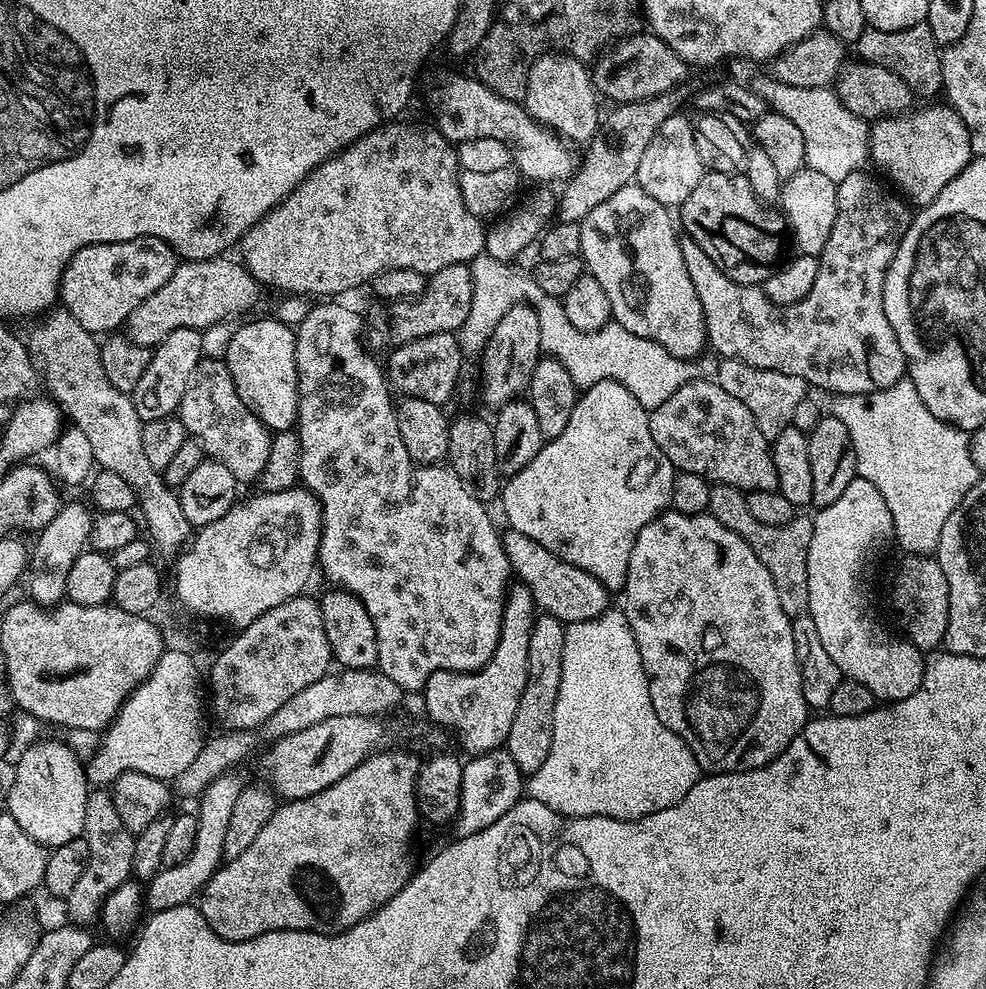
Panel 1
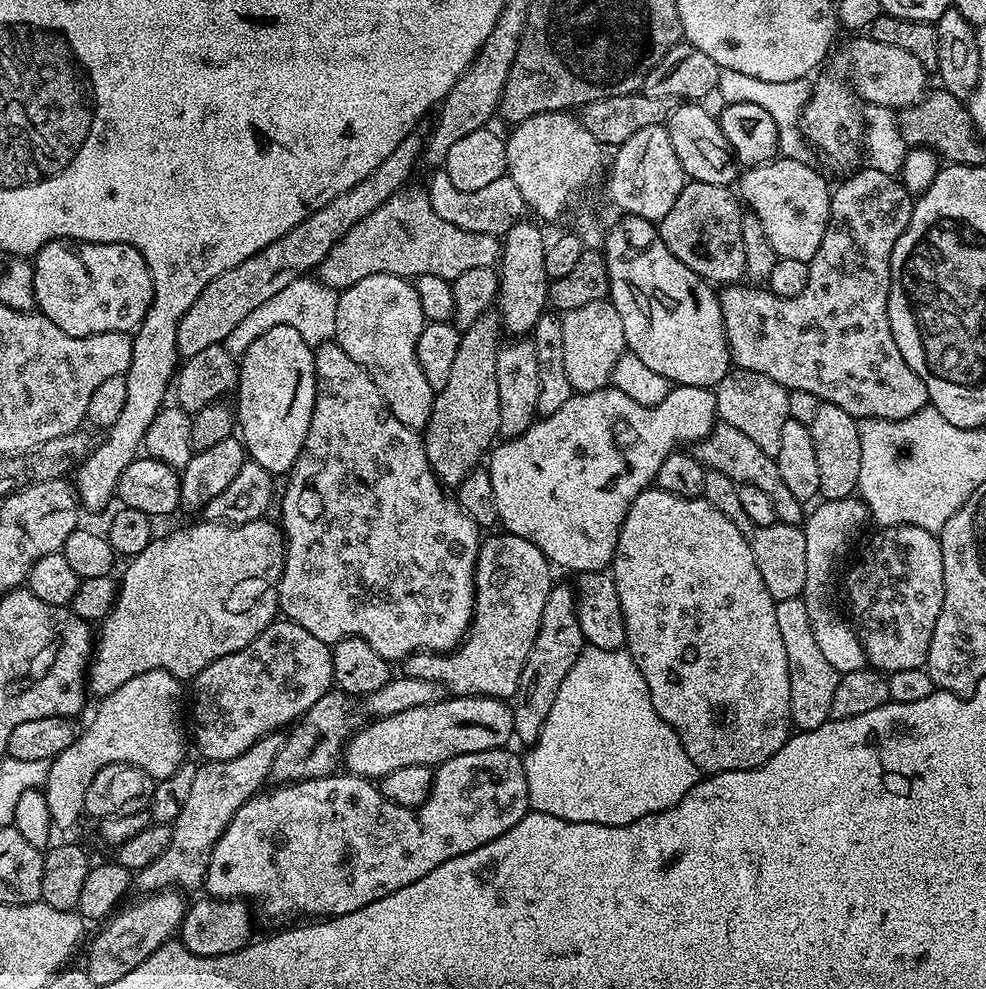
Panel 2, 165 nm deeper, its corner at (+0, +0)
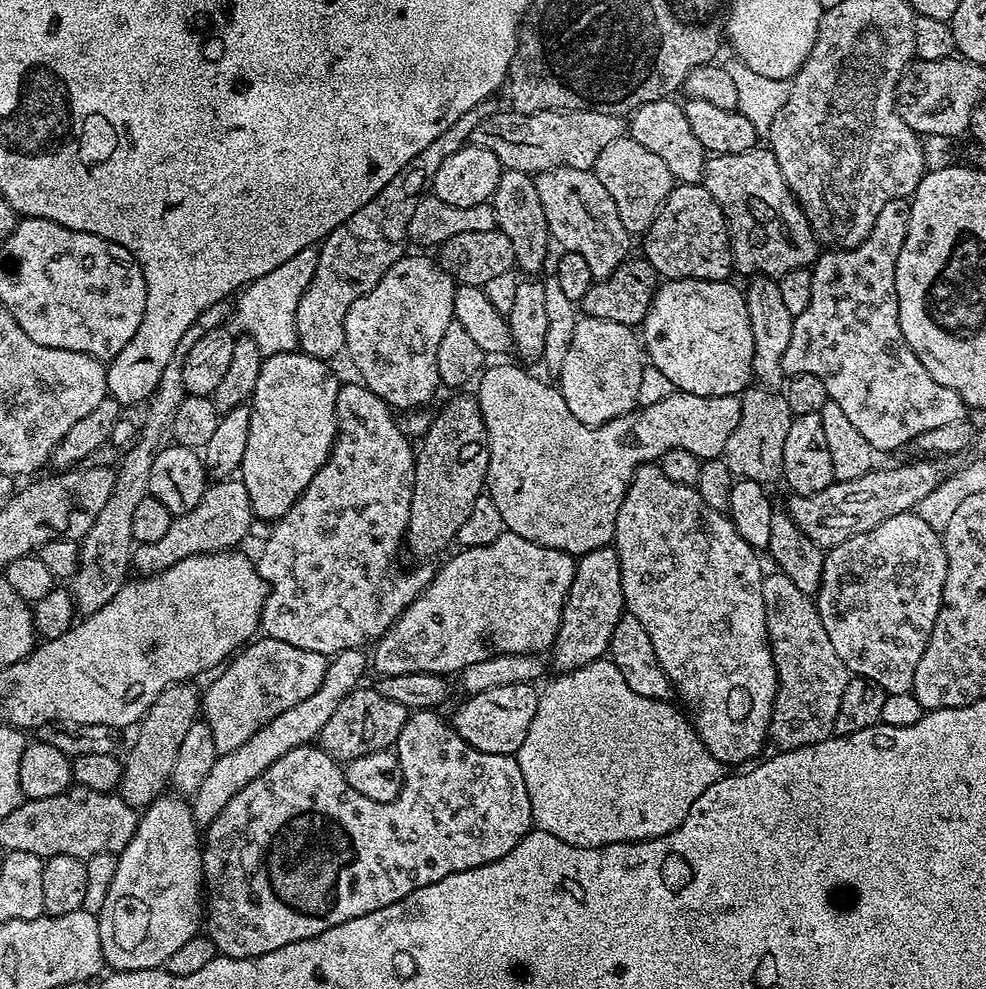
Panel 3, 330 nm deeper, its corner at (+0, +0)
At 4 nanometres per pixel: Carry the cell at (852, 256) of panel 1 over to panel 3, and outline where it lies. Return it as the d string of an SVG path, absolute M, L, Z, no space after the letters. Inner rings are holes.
M907 199L886 202L886 206L882 206L882 214L878 214L878 222L874 226L874 230L870 230L868 237L857 248L840 246L835 250L824 250L828 252L821 251L817 255L815 264L811 265L810 303L806 306L806 310L802 310L802 314L794 317L790 346L786 346L786 354L782 354L782 370L785 377L814 374L814 378L822 378L822 386L826 386L828 399L838 402L838 406L842 406L842 411L850 417L851 424L865 436L866 442L870 442L870 446L877 453L892 452L895 448L902 447L903 444L904 447L911 445L912 440L918 438L918 434L922 434L926 430L935 430L938 426L947 426L950 422L958 422L965 419L966 416L964 399L958 394L954 394L954 390L942 386L942 382L934 382L934 378L930 378L926 366L922 366L922 362L918 362L918 354L914 354L914 350L910 350L910 346L902 334L902 326L898 318L898 290L894 286L894 270L898 266L898 254L902 254L902 242L906 242L906 234L910 230L911 213L912 205Z

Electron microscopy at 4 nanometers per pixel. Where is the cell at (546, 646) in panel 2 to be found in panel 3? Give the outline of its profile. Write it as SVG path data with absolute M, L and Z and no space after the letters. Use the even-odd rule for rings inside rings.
M615 547L590 550L579 557L576 560L574 582L570 582L570 590L562 606L558 634L550 649L552 664L557 668L555 671L560 674L572 672L601 659L607 653L610 638L625 612L622 574Z

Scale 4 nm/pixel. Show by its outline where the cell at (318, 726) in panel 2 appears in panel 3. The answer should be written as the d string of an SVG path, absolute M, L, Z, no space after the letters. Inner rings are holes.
M358 687L346 694L346 698L342 698L338 710L334 710L334 715L326 722L326 726L322 726L318 737L319 747L338 762L362 758L362 754L383 752L395 745L409 715L410 709L398 706L398 702L390 702L390 698L382 698L382 694L378 694L375 687Z

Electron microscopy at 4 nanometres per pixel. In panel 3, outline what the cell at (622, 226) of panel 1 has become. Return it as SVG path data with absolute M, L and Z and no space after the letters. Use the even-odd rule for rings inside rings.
M664 280L657 287L644 319L642 343L647 363L662 370L677 392L699 396L740 396L753 383L754 334L750 330L750 314L746 314L743 291L728 280Z

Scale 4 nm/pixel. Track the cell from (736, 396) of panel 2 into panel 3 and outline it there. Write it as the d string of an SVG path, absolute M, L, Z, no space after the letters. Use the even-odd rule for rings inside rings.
M763 386L745 388L740 396L740 405L742 414L738 426L734 426L734 434L730 434L722 458L726 466L730 466L733 477L772 486L784 475L782 452L786 447L786 433L790 431L792 411L783 394Z

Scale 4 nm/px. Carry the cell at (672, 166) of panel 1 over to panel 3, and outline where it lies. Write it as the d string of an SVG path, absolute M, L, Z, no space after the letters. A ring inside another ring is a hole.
M627 134L619 136L600 151L594 171L598 182L602 182L610 198L614 198L614 206L618 206L618 218L622 218L622 226L626 226L630 234L647 232L650 222L654 222L658 210L674 187L666 162L662 162L662 158L658 158L651 150L646 150L646 146L638 146L638 142L634 142Z

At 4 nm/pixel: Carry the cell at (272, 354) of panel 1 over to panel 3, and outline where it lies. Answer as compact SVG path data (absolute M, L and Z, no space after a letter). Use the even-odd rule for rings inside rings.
M302 351L283 352L265 356L258 374L258 386L250 401L250 438L246 438L246 454L238 473L244 481L246 494L250 494L252 515L257 521L275 522L282 519L294 502L310 486L314 474L322 470L336 440L336 403L341 381L331 372L325 361L308 356Z

